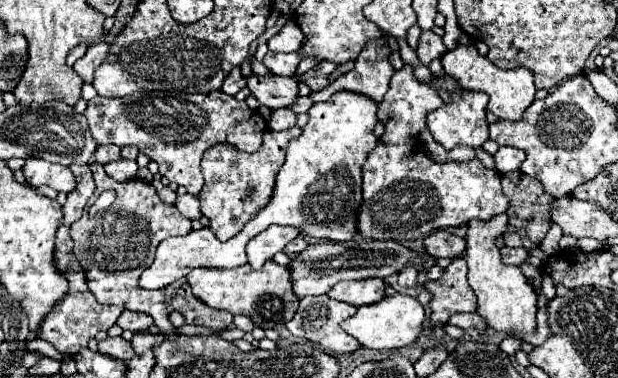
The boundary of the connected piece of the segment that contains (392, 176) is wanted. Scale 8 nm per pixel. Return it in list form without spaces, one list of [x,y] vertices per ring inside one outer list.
[[[404,65],[392,75],[390,89],[384,95],[382,103],[378,105],[378,121],[386,125],[384,135],[378,139],[378,145],[368,155],[368,161],[362,167],[364,173],[364,201],[360,209],[360,221],[358,229],[364,237],[372,239],[394,239],[394,241],[410,241],[426,237],[434,229],[444,227],[460,227],[466,225],[472,219],[490,221],[492,217],[506,213],[510,201],[500,189],[500,175],[494,169],[484,167],[478,159],[472,159],[468,163],[436,163],[428,157],[426,151],[420,149],[418,135],[422,129],[426,129],[426,115],[438,107],[442,107],[444,101],[440,99],[438,91],[424,85],[414,77],[414,67]]]

